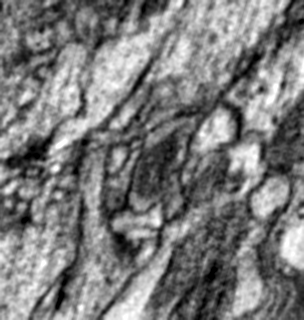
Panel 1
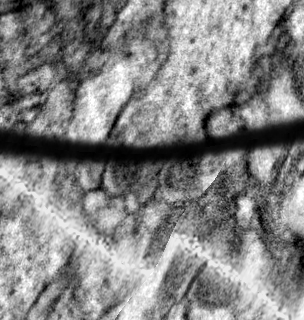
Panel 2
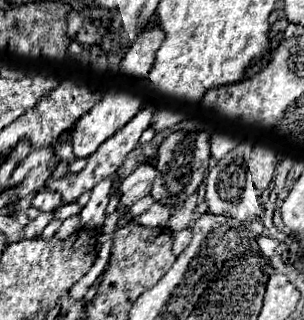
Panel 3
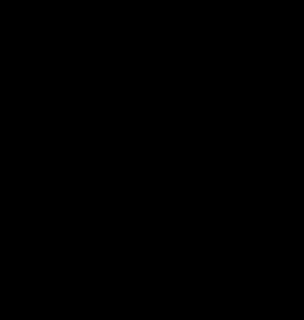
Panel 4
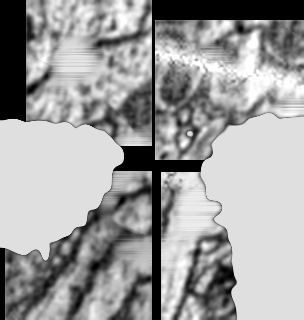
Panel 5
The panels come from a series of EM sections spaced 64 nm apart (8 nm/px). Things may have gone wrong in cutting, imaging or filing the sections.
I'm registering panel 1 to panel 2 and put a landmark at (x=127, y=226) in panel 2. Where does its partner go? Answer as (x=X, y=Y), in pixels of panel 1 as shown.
(x=152, y=239)

